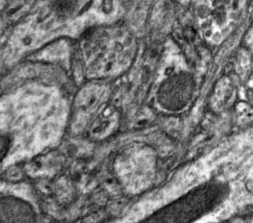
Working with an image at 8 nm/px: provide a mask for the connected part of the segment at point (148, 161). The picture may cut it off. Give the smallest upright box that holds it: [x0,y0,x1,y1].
[111,143,157,198]

